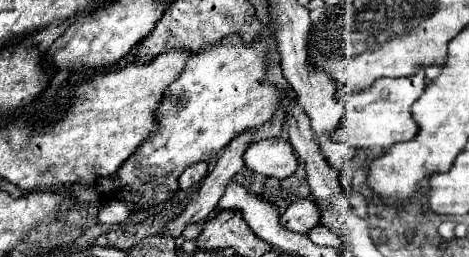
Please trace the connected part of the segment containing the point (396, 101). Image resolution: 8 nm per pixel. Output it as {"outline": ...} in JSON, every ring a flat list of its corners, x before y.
{"outline":[[417,70,405,78,379,78,365,90,349,92,341,98,345,104,345,118,341,128,335,132,335,140,347,142,355,148,389,148,395,142,407,142,417,134,417,124,411,116,413,102,423,94,425,74]]}

